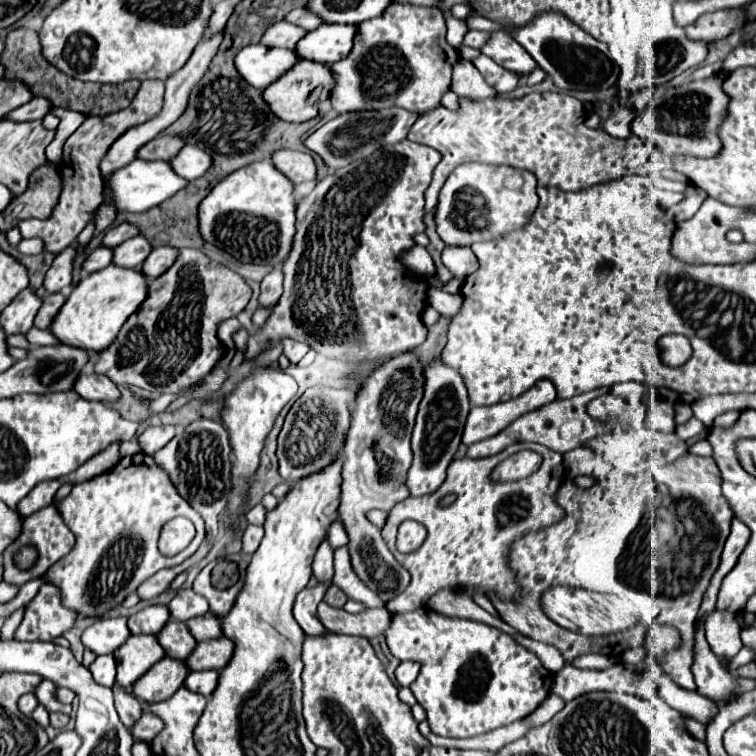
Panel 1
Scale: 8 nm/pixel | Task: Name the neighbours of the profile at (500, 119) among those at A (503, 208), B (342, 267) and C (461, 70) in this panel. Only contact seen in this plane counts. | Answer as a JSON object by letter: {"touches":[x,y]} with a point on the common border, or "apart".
{"A":{"touches":[466,163]},"B":{"touches":[434,167]},"C":{"touches":[478,100]}}

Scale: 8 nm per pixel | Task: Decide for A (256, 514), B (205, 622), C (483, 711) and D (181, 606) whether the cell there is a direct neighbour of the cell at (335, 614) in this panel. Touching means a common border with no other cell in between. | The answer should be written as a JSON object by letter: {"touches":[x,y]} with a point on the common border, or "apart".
{"A":"apart","B":"apart","C":{"touches":[389,624]},"D":"apart"}

